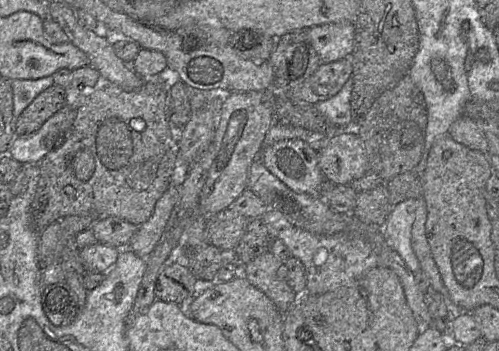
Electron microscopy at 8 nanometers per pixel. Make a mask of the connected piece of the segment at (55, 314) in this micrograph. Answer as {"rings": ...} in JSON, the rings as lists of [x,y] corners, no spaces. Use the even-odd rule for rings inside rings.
{"rings":[[[65,281],[43,287],[41,306],[51,324],[58,327],[71,324],[78,314],[76,295]]]}

